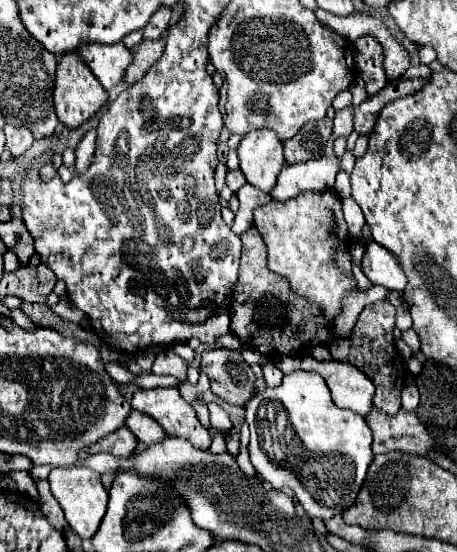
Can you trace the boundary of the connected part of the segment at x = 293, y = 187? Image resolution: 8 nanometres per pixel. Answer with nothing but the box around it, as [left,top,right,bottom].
[271,152,355,200]

